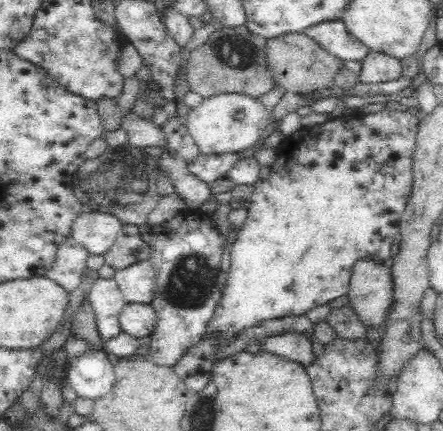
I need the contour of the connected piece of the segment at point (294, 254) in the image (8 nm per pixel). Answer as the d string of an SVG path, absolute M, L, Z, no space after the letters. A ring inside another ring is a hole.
M384 108L380 112L370 112L365 114L358 112L352 115L341 115L339 117L331 118L324 123L315 124L313 126L302 126L282 139L281 143L275 149L276 158L270 165L271 171L268 178L264 180L258 179L252 187L251 195L248 202L245 204L247 209L246 223L242 226L242 230L238 234L238 238L232 245L231 251L231 267L227 273L227 284L224 288L223 298L214 318L210 320L206 334L202 336L202 340L190 348L187 354L174 366L173 371L178 375L178 378L186 385L193 393L201 391L209 382L212 376L212 368L217 361L214 357L217 346L209 340L209 334L214 331L222 331L230 342L236 336L240 329L254 326L261 320L269 318L282 318L288 315L300 316L305 315L308 311L323 305L328 305L336 298L348 295L350 291L350 280L356 262L367 259L376 262L376 264L383 264L384 260L394 256L394 252L398 242L401 240L401 231L399 223L401 216L404 214L405 206L411 195L413 187L413 156L418 132L417 115L412 115L405 111L398 111L397 109Z

